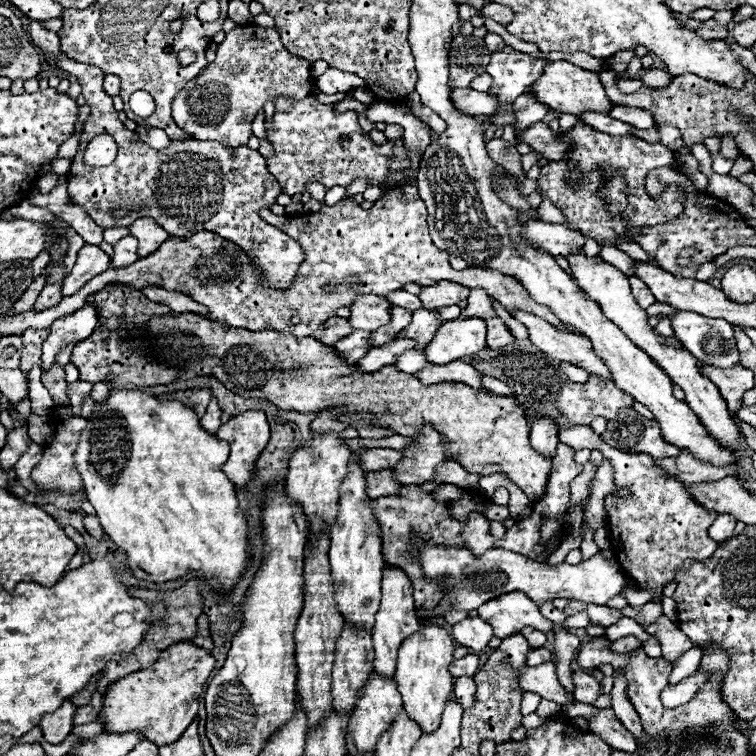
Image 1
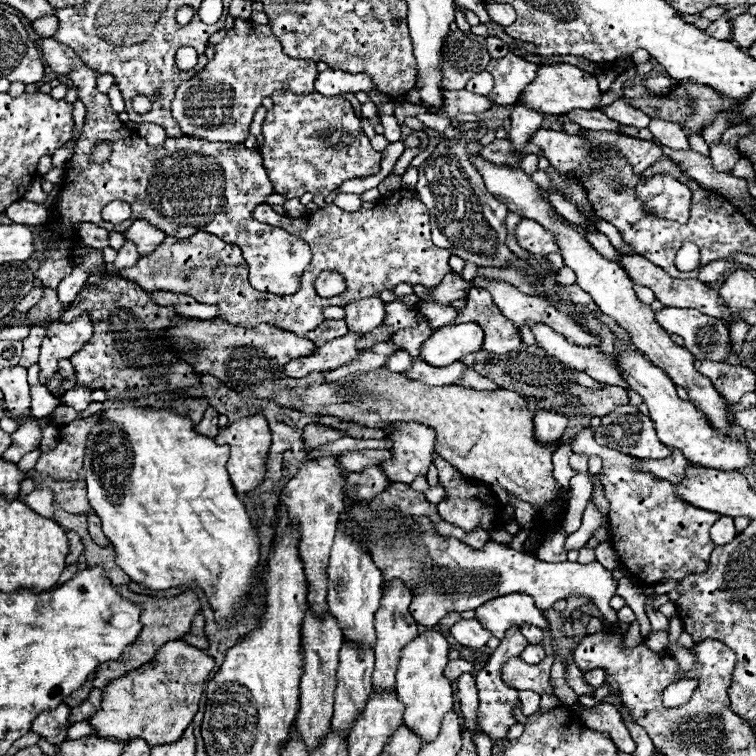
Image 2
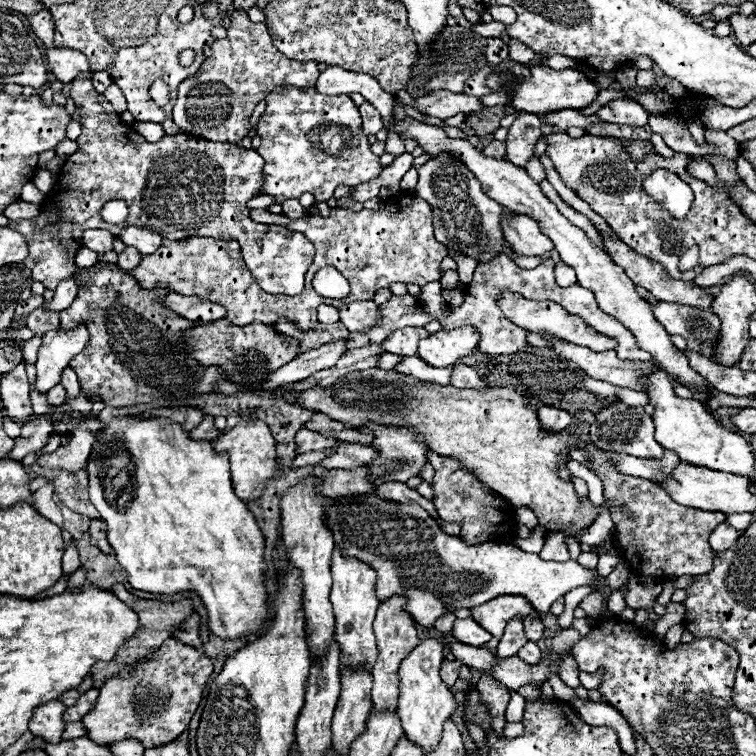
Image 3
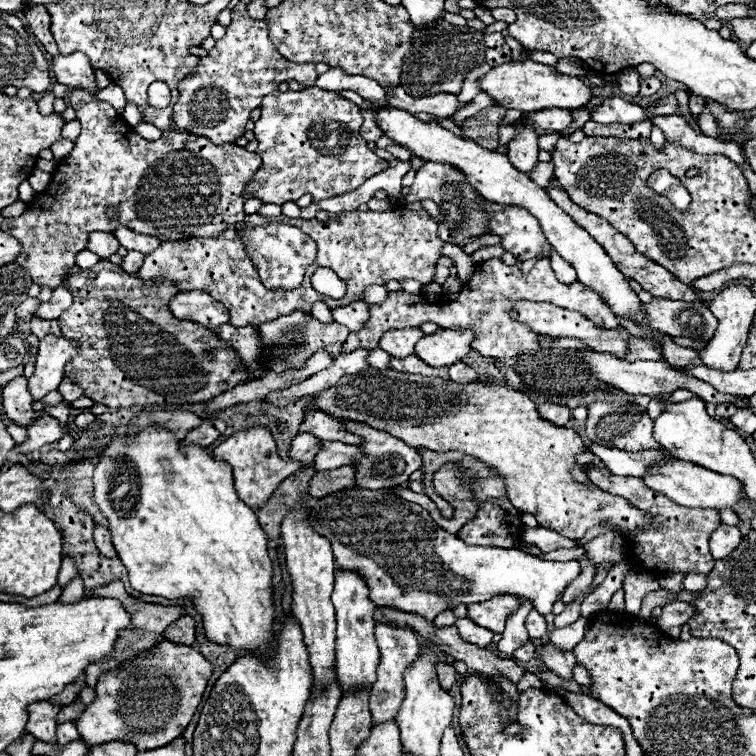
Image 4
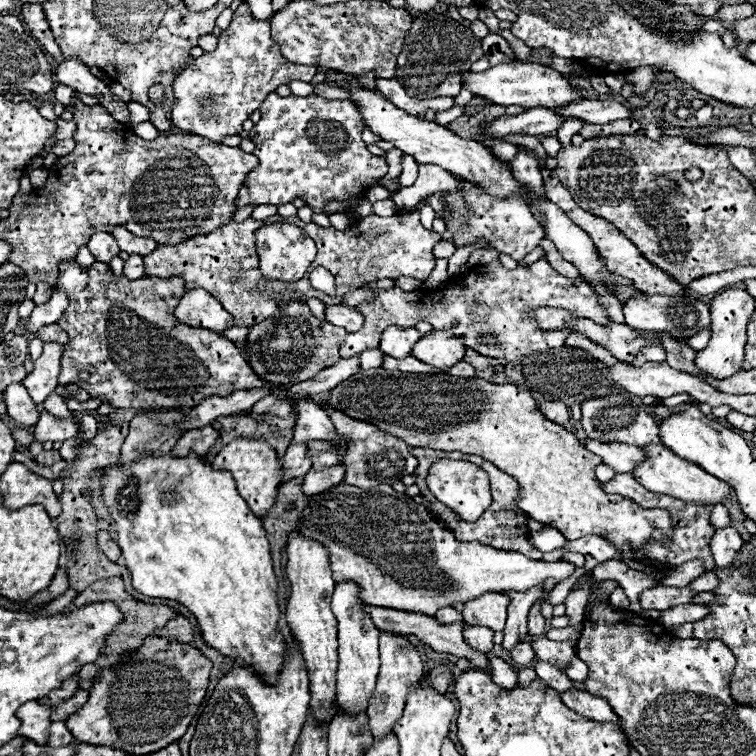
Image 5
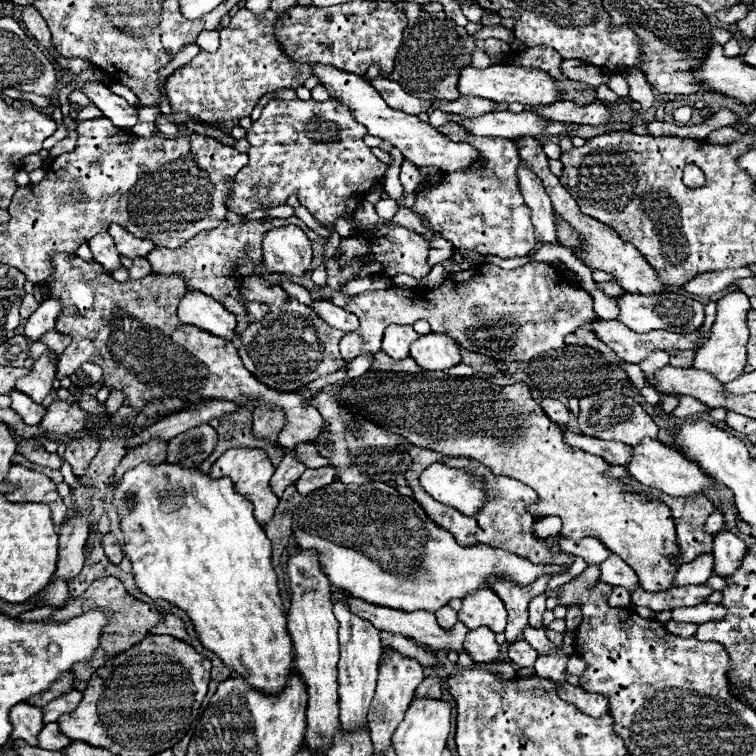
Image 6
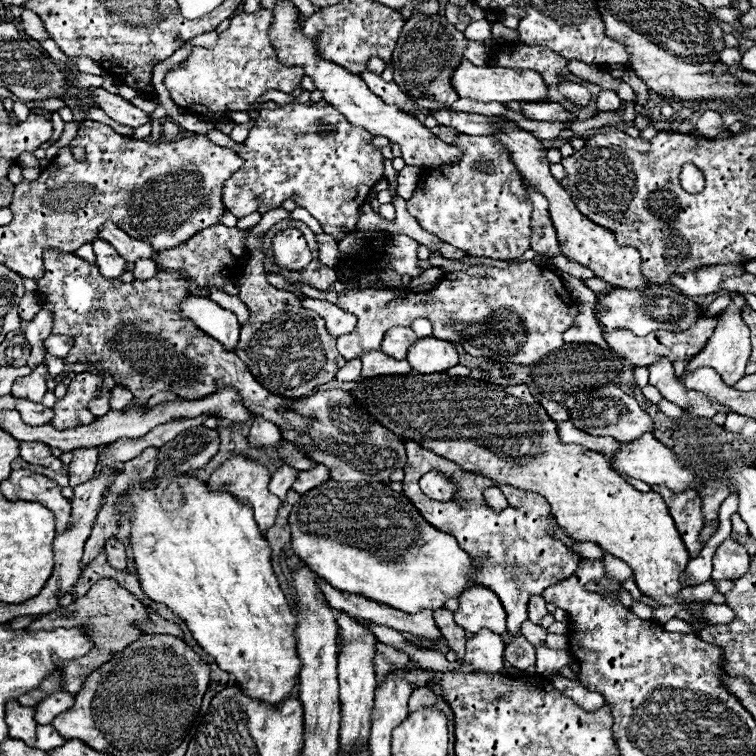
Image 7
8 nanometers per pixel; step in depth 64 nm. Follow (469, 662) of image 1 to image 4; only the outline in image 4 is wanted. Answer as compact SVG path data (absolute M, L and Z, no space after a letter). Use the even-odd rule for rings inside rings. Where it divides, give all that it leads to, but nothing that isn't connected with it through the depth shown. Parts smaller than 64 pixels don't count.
M438 662L436 664L436 674L438 674L438 682L440 682L440 688L442 690L450 690L452 684L454 684L454 666L452 664L444 664L444 662Z

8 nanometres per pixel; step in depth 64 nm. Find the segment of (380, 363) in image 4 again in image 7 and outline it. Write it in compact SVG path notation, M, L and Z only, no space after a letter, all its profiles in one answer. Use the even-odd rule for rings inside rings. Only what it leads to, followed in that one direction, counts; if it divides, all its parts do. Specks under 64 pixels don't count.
M350 360L350 362L346 362L346 366L344 366L340 372L336 372L334 380L338 380L338 382L358 380L358 378L360 378L360 370L362 370L360 360Z

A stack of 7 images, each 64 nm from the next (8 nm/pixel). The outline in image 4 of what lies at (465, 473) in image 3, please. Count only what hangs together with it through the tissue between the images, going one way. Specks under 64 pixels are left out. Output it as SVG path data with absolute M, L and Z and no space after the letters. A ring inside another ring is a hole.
M420 448L418 454L422 456L422 470L424 470L422 484L424 484L424 492L426 492L426 496L430 496L430 498L436 502L438 510L440 510L446 518L452 518L452 512L454 512L454 510L452 510L452 506L450 506L446 500L442 500L442 498L434 492L434 488L432 488L432 474L434 474L434 470L436 470L438 466L446 464L446 462L460 462L460 464L466 468L466 472L472 472L472 474L476 476L474 482L472 482L472 486L474 486L474 494L476 494L478 500L482 502L482 508L478 510L478 516L476 516L474 520L466 522L466 524L458 530L458 538L460 538L460 540L464 540L464 542L468 542L468 544L478 544L478 546L498 546L498 548L516 548L516 550L520 548L520 550L524 550L526 554L532 554L530 550L526 550L526 546L524 546L524 542L522 542L522 538L520 538L522 528L524 528L524 524L522 524L522 512L516 510L516 508L512 508L512 502L510 502L508 496L506 496L506 484L504 484L502 476L496 476L496 472L494 472L488 464L484 464L484 462L480 462L480 460L468 456L468 454L462 454L462 452L444 452L444 454L440 454L440 452L434 452L434 450L428 450L428 448Z

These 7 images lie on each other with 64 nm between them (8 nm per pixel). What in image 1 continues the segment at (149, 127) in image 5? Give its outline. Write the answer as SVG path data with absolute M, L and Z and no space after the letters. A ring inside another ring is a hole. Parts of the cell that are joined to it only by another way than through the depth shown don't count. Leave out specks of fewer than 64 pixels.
M138 126L136 132L138 132L138 136L140 136L144 142L148 142L152 148L166 148L168 142L170 142L170 138L166 136L166 132L160 130L160 128L144 128L144 126Z

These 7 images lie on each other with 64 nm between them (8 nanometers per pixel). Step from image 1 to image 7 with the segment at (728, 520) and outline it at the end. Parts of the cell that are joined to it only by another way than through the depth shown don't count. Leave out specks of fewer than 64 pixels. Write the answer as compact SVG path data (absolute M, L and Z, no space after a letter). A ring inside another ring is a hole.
M724 540L714 554L712 580L738 580L748 572L750 556L744 546L734 540Z

